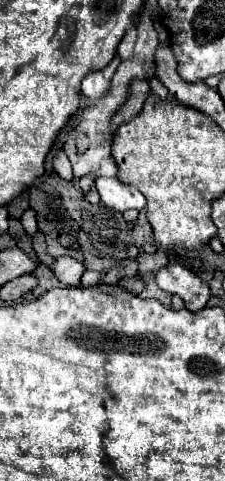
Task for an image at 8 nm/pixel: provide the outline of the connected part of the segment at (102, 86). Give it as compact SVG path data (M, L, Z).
M116 56L104 70L100 72L90 72L84 80L82 80L82 94L86 98L92 98L92 100L100 100L104 94L108 94L108 88L110 88L110 82L112 82L112 76L116 72L120 64L120 58Z

